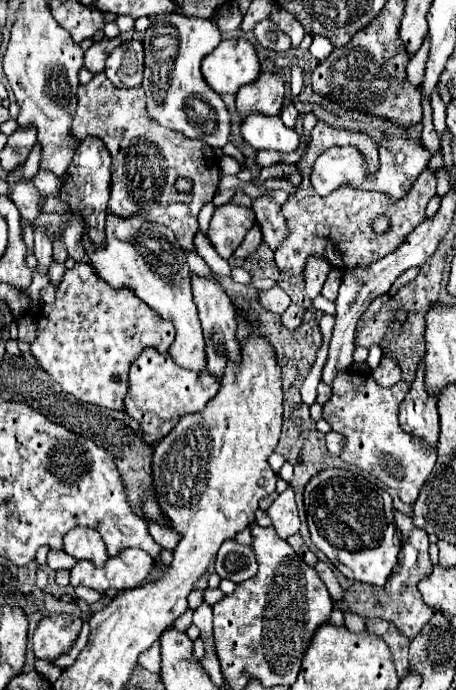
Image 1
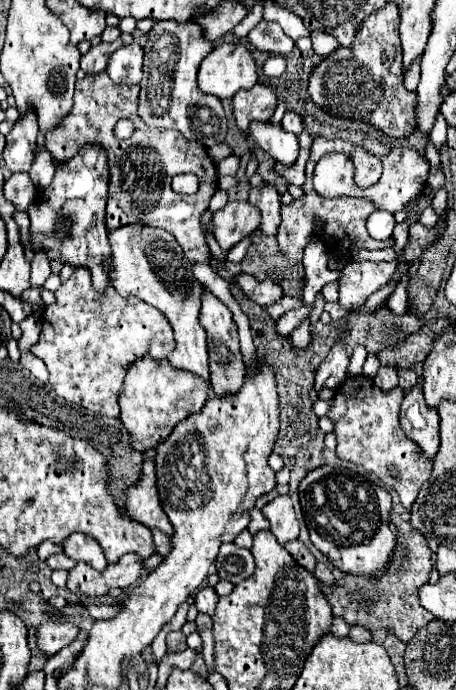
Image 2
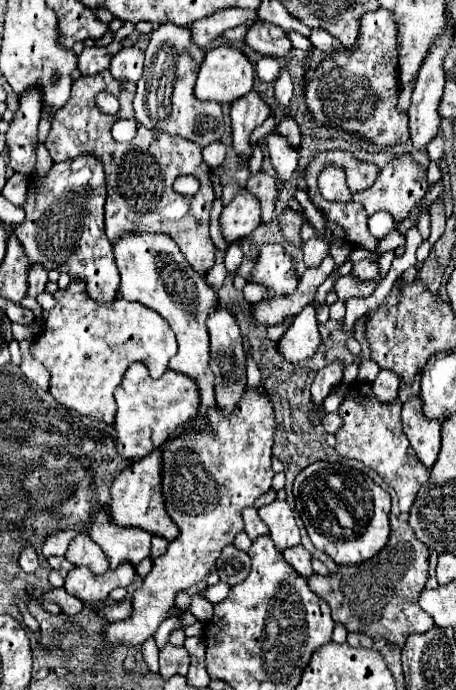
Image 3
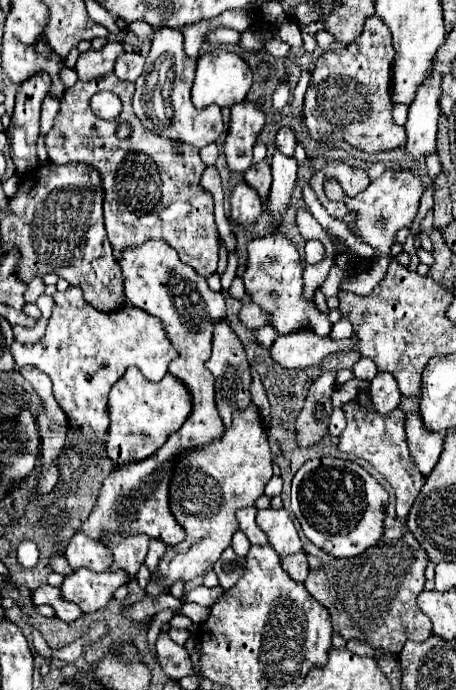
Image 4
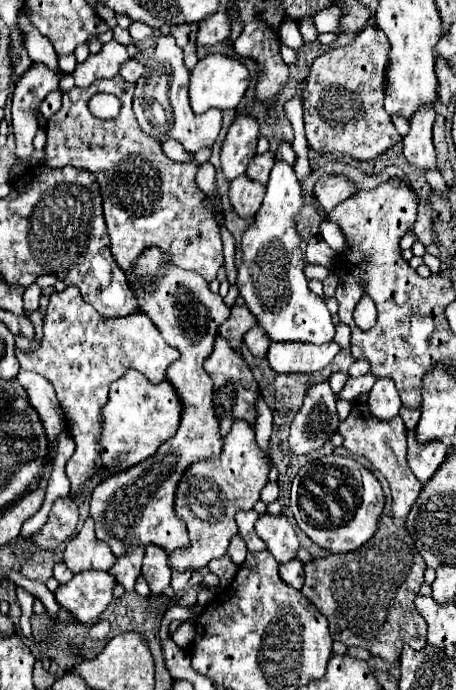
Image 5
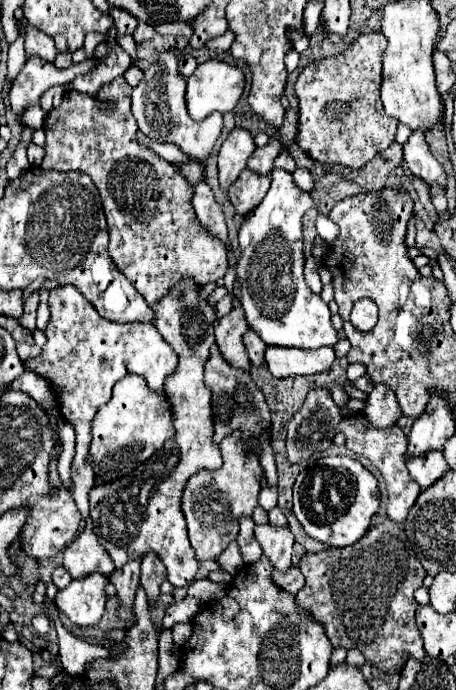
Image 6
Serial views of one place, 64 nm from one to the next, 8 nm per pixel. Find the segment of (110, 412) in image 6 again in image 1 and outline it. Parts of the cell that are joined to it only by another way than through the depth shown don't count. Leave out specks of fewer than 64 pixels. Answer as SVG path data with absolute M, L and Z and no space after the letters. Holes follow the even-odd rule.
M146 348L130 366L124 412L138 422L142 440L152 446L160 442L182 416L200 412L218 394L218 390L220 384L212 374L194 374L192 370L176 366L168 352L158 354L154 348Z

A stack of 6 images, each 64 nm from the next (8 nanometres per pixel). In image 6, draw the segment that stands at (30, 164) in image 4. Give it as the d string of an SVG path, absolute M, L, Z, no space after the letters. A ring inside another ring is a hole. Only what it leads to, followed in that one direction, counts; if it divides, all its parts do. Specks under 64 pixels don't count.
M28 56L24 68L16 76L12 90L10 90L10 104L16 116L24 112L24 108L32 102L38 102L40 96L54 84L70 84L74 76L80 76L84 72L90 72L96 64L100 64L98 58L86 58L80 64L72 64L66 70L54 68L50 62L38 58L38 56Z

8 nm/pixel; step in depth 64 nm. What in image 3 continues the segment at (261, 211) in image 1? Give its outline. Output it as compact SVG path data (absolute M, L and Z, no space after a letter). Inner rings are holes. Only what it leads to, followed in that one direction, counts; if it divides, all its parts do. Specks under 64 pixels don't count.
M260 170L258 174L252 174L248 178L248 184L246 184L246 190L252 192L254 196L258 196L260 204L262 204L262 222L268 222L272 220L274 216L274 206L276 206L276 196L278 196L278 188L276 188L276 180Z

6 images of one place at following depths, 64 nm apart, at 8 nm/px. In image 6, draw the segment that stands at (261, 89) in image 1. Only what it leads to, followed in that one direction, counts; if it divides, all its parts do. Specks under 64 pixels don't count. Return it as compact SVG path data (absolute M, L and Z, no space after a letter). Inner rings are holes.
M234 128L224 140L218 154L218 182L224 192L230 188L230 184L236 182L240 172L246 168L246 160L250 158L254 148L254 138L244 128Z

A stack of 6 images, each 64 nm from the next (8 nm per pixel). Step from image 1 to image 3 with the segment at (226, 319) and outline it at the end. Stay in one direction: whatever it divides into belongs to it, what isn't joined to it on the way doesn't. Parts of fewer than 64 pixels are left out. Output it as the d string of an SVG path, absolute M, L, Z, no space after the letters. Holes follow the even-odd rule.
M214 308L206 324L210 330L210 368L216 376L216 402L224 416L228 416L228 412L242 400L246 392L246 356L242 348L242 338L236 320L226 308Z

